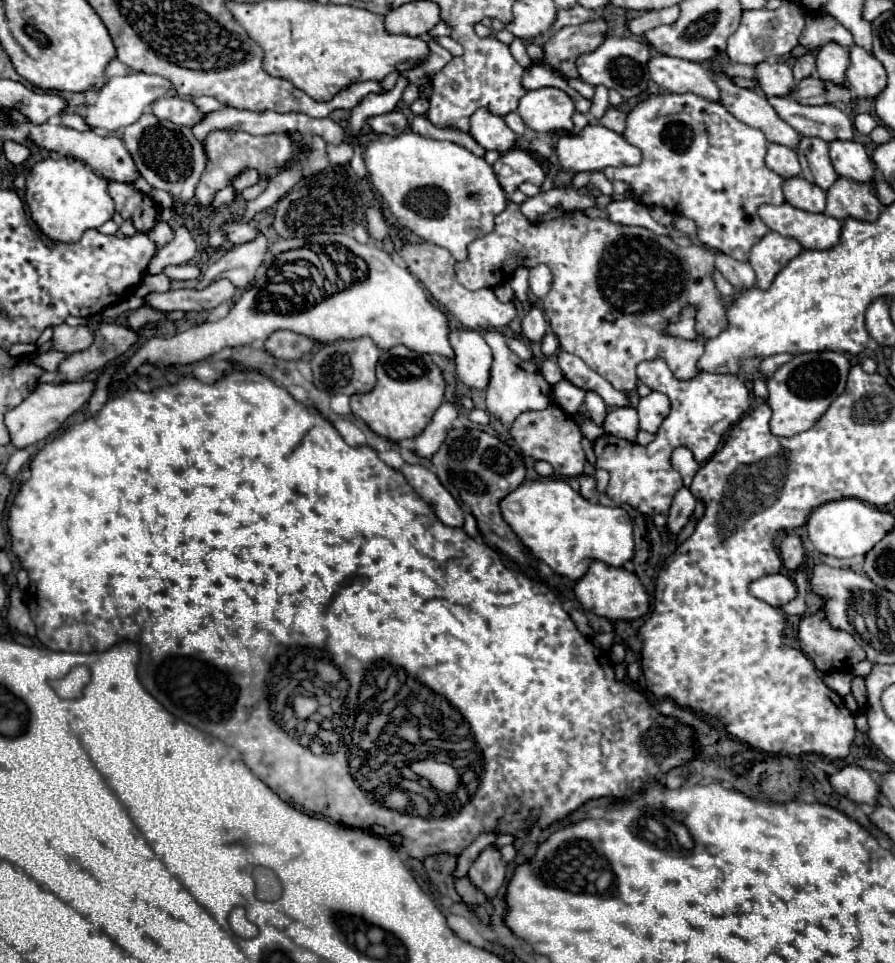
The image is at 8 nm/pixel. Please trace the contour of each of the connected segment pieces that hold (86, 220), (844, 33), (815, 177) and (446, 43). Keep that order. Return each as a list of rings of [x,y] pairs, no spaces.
[[[74,158],[34,164],[26,176],[24,200],[36,226],[54,242],[76,242],[86,230],[98,228],[114,214],[114,202],[108,196],[108,180]]]
[[[810,14],[806,18],[806,28],[800,36],[800,44],[808,50],[818,50],[830,40],[838,42],[840,46],[852,46],[852,34],[830,14]]]
[[[800,138],[800,146],[798,146],[806,158],[806,164],[812,172],[812,182],[816,186],[820,186],[822,190],[828,190],[834,180],[838,178],[838,174],[834,172],[832,164],[830,164],[830,156],[828,156],[828,144],[820,138]]]
[[[444,36],[444,38],[436,38],[436,42],[440,44],[440,46],[444,46],[452,56],[460,56],[462,54],[462,46],[454,40],[454,38],[450,38],[450,36]]]

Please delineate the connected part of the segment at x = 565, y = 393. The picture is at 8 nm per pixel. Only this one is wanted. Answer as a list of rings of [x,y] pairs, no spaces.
[[[562,378],[556,386],[552,386],[552,396],[554,396],[554,402],[570,416],[574,416],[580,408],[582,408],[582,402],[584,402],[584,390],[580,390],[578,386],[574,386],[572,382],[568,382],[566,378]]]

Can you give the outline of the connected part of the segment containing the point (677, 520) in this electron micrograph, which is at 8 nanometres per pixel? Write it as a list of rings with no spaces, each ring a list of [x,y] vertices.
[[[682,488],[676,492],[676,498],[674,498],[670,514],[668,514],[668,524],[666,524],[668,534],[678,534],[684,528],[684,524],[688,522],[690,514],[694,510],[694,504],[696,504],[696,498],[692,496],[692,492],[688,488]]]

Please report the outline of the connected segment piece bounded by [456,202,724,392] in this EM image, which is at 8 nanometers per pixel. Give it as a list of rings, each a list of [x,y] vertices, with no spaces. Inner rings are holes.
[[[508,202],[506,210],[496,216],[494,232],[470,244],[466,262],[456,262],[456,278],[468,290],[494,288],[500,280],[496,278],[500,272],[512,274],[512,270],[520,266],[532,268],[546,264],[554,274],[554,282],[544,298],[544,312],[552,332],[558,336],[560,350],[582,358],[616,390],[630,392],[636,388],[636,364],[642,360],[662,358],[680,380],[696,378],[696,374],[700,374],[700,370],[696,370],[696,358],[704,354],[704,346],[700,346],[700,342],[684,342],[684,338],[668,338],[664,326],[692,302],[692,306],[696,306],[696,330],[700,330],[700,338],[716,338],[716,334],[724,330],[724,302],[712,282],[714,260],[716,252],[706,246],[692,244],[690,248],[680,248],[672,238],[658,236],[648,228],[620,226],[602,218],[592,220],[582,212],[568,212],[550,222],[532,224],[524,218],[518,204]]]

